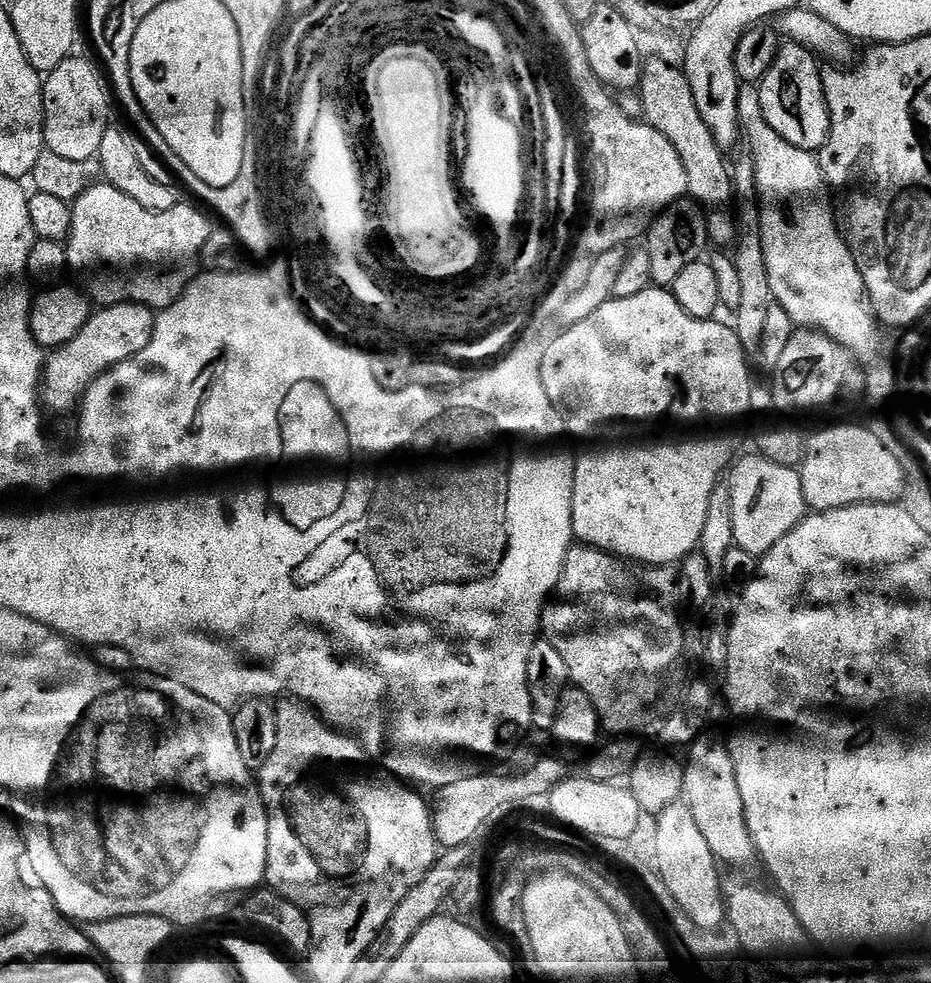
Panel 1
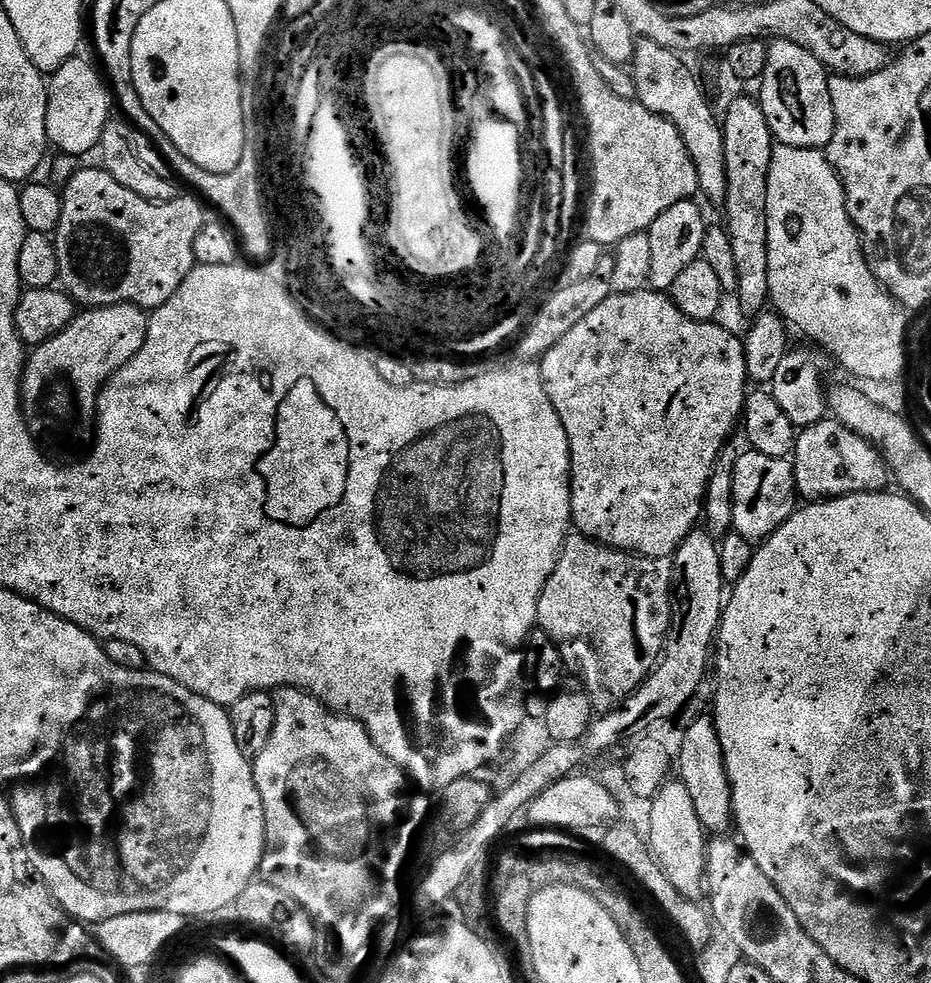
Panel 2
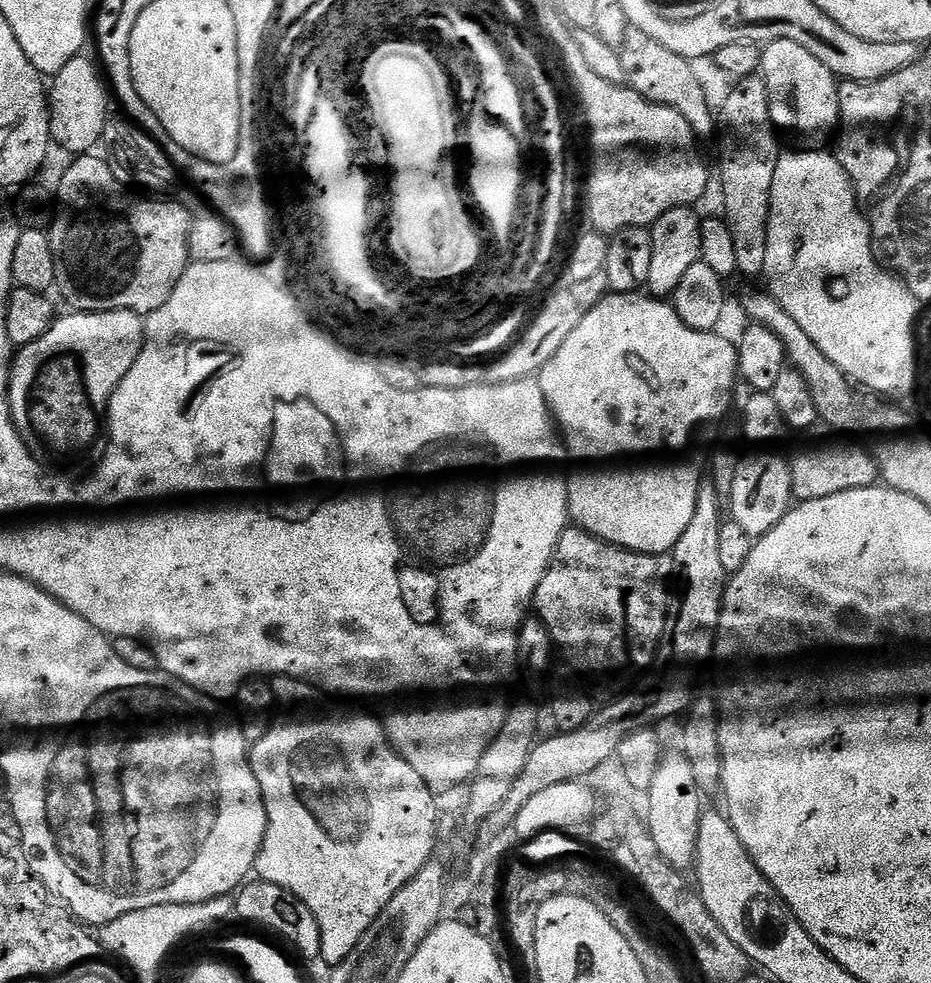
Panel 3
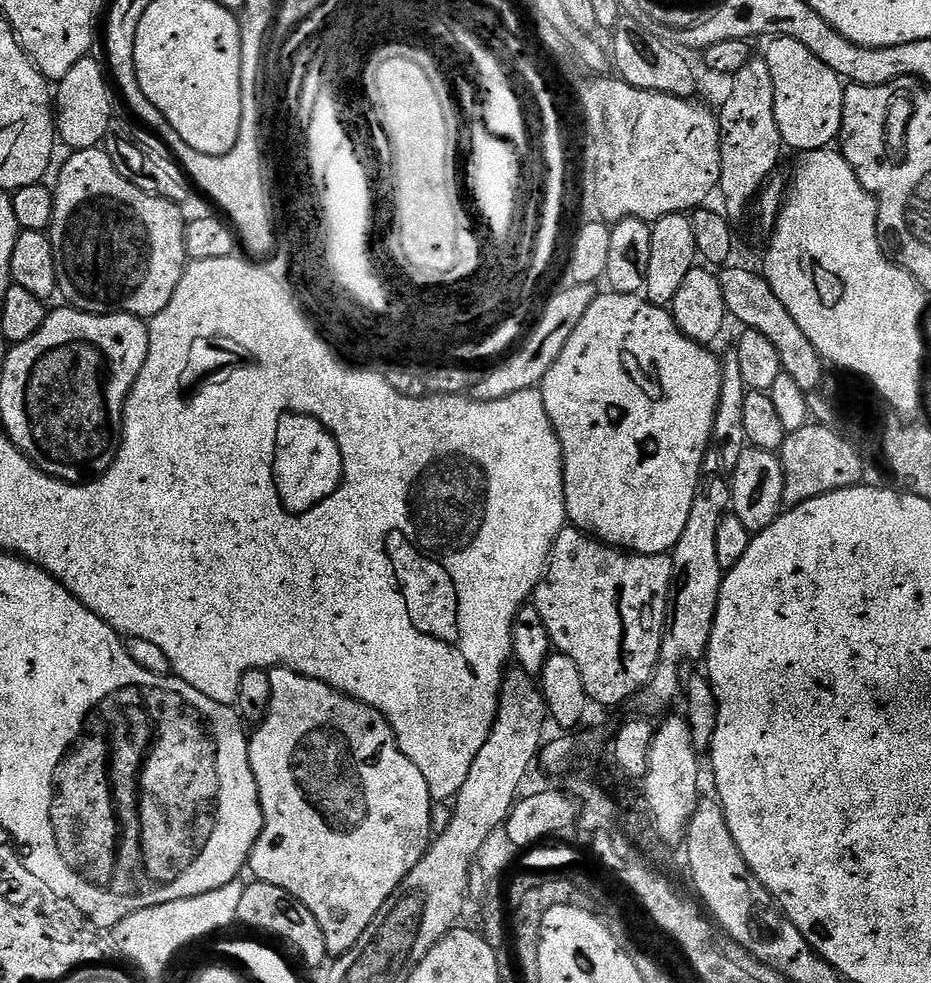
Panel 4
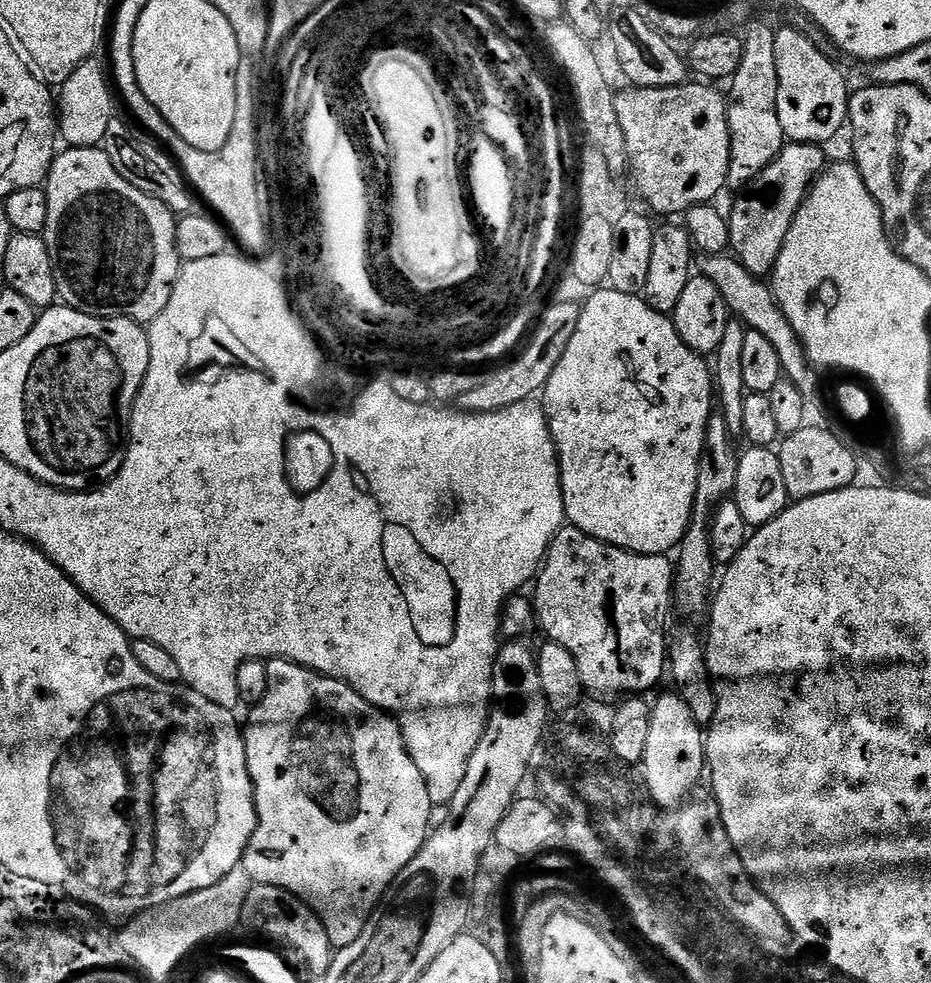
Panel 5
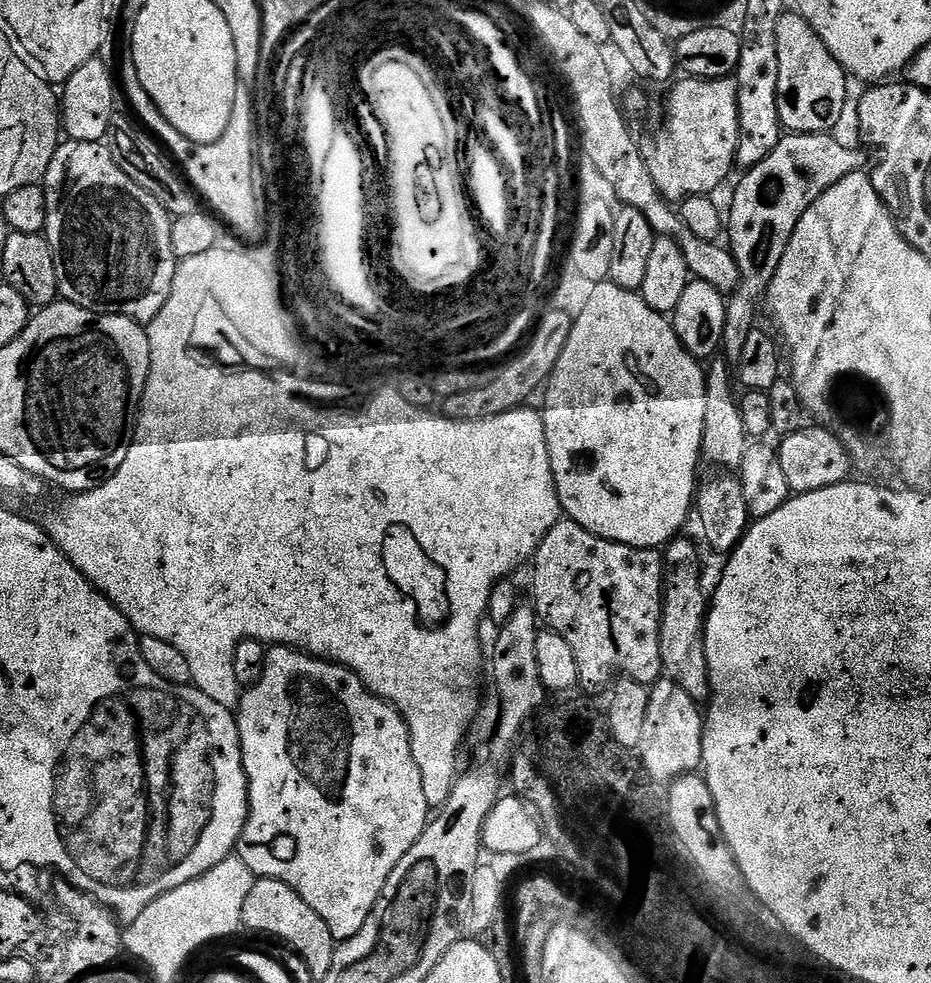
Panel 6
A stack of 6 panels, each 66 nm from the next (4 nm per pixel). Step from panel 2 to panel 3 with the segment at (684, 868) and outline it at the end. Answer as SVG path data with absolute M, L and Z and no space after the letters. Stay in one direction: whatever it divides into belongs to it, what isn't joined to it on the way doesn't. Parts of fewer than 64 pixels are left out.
M683 754L665 755L654 774L654 782L647 788L650 808L646 815L648 832L652 835L651 847L664 858L672 856L695 857L698 842L698 826L702 815L700 792L696 789L696 771Z

